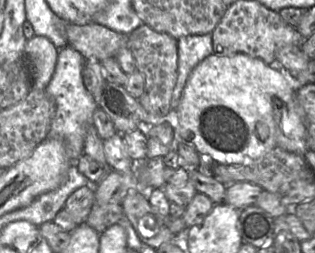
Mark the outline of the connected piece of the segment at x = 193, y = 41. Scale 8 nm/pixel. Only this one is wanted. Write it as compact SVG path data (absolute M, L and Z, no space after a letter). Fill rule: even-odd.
M193 34L177 40L178 69L177 80L171 97L171 110L174 113L179 105L184 87L192 70L213 53L212 35Z

